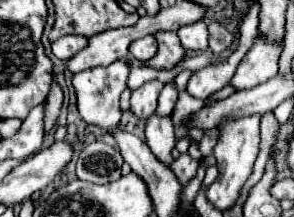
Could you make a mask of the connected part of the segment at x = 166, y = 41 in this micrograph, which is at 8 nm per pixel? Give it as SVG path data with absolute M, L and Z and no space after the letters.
M158 31L156 35L156 41L158 41L158 53L146 61L144 65L148 67L154 67L154 69L172 69L180 59L186 57L186 51L184 47L180 45L180 39L174 31Z

